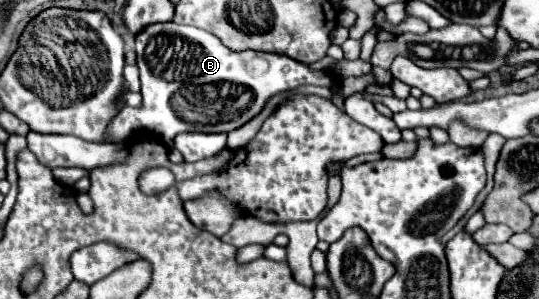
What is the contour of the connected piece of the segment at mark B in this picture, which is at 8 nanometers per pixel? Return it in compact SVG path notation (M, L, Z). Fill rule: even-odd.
M162 22L150 24L134 36L136 54L138 54L138 68L140 68L140 82L142 82L142 108L122 108L116 118L110 120L106 128L106 140L110 144L122 144L130 138L130 132L150 130L162 138L164 144L172 146L172 140L180 132L230 132L238 126L244 126L254 116L262 112L266 102L286 90L294 90L304 84L314 86L336 86L336 78L330 70L312 70L308 64L292 60L282 54L274 52L234 52L226 48L214 34L186 26L176 22Z

